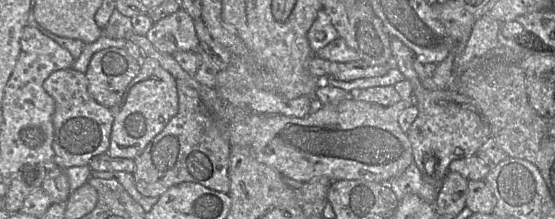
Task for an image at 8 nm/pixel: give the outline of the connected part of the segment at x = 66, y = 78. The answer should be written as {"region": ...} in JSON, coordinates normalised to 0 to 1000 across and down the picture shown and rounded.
{"region":[[[132,311],[95,329],[77,384],[79,411],[97,452],[95,744],[110,772],[160,753],[162,731],[193,699],[205,534],[200,498],[175,470],[159,425],[153,338]]]}

